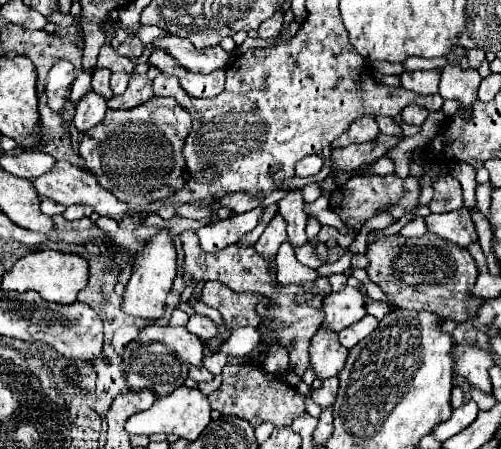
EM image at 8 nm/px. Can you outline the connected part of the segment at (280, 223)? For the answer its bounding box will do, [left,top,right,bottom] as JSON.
[254,213,286,271]

